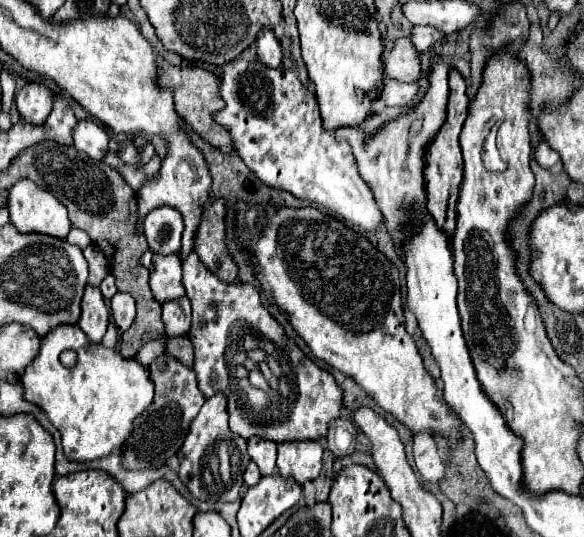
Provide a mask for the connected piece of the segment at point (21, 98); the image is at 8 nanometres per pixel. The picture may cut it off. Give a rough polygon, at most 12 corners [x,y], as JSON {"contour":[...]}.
{"contour":[[28,82],[16,94],[26,122],[40,126],[54,96],[44,84]]}

